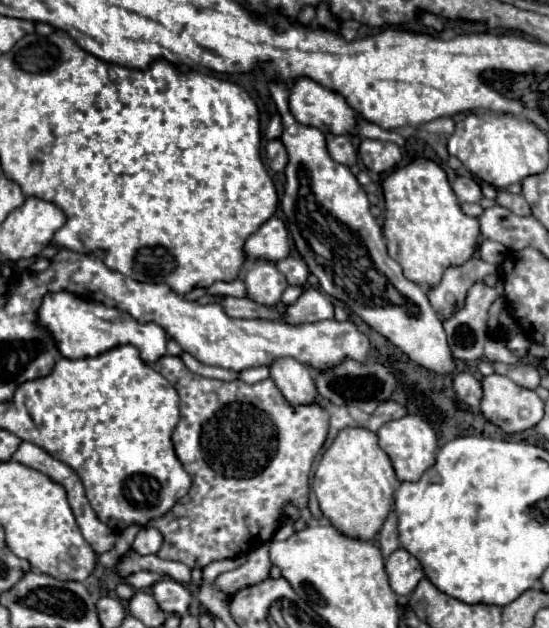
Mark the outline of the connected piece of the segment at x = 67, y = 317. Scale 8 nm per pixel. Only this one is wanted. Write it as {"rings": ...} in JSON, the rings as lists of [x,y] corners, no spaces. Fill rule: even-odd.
{"rings":[[[68,291],[46,295],[46,299],[42,301],[42,307],[38,309],[38,325],[50,331],[58,351],[62,353],[62,357],[68,357],[68,359],[96,357],[124,343],[132,343],[134,347],[138,347],[146,363],[154,363],[166,355],[167,334],[160,325],[138,323],[134,317],[126,315],[126,311],[106,307],[104,303],[92,301],[92,299],[82,299],[80,295],[70,295]]]}

